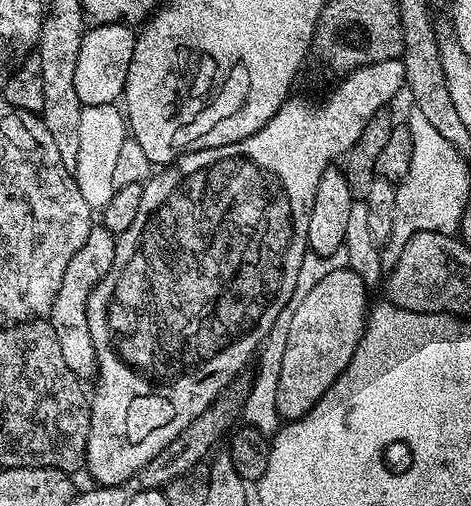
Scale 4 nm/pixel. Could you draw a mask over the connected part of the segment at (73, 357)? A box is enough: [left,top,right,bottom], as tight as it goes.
[48,226,117,381]

